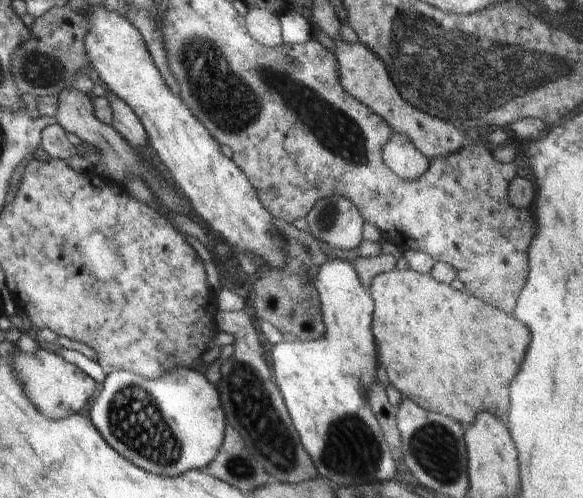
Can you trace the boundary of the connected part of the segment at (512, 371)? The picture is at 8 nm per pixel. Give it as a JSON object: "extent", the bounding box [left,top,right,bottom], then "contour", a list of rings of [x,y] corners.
{"extent":[370,269,528,425],"contour":[[[394,269],[372,279],[370,296],[373,298],[372,334],[378,346],[378,358],[388,372],[390,382],[414,404],[448,414],[450,418],[471,425],[480,412],[490,412],[496,418],[508,414],[508,386],[516,376],[528,344],[528,328],[512,316],[488,306],[483,300],[458,292],[448,284],[436,282],[432,276]]]}

